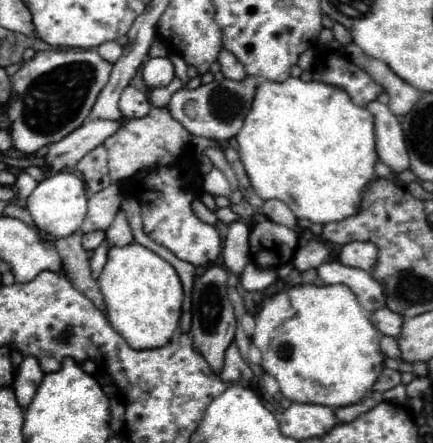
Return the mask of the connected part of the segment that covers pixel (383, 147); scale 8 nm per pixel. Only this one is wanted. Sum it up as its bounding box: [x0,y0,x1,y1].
[368,101,410,173]

